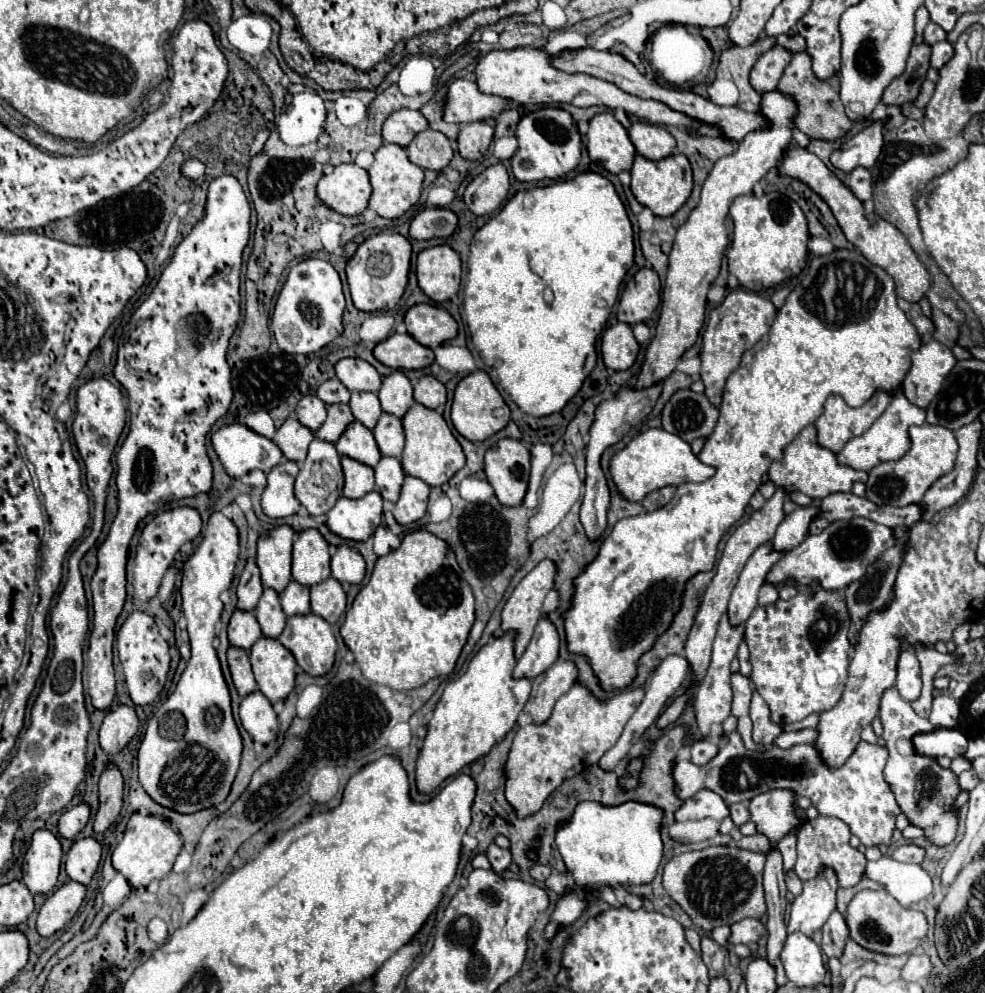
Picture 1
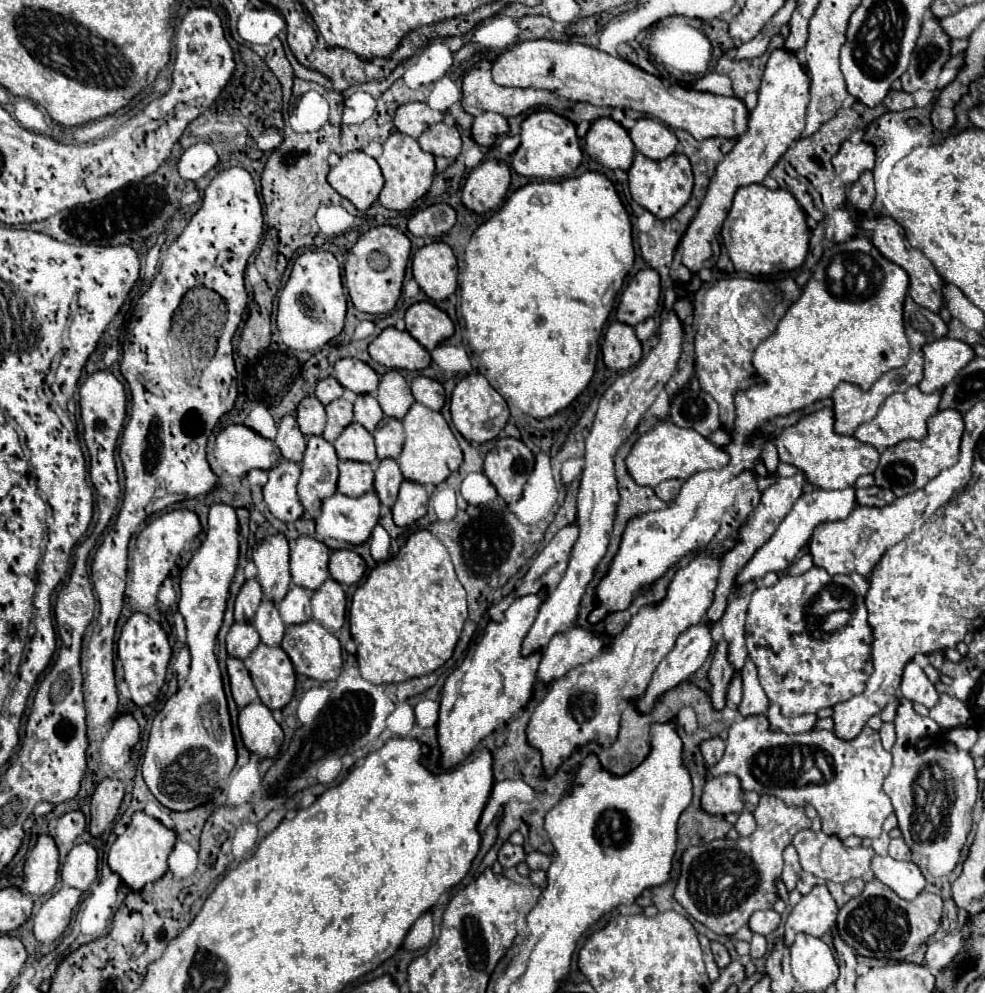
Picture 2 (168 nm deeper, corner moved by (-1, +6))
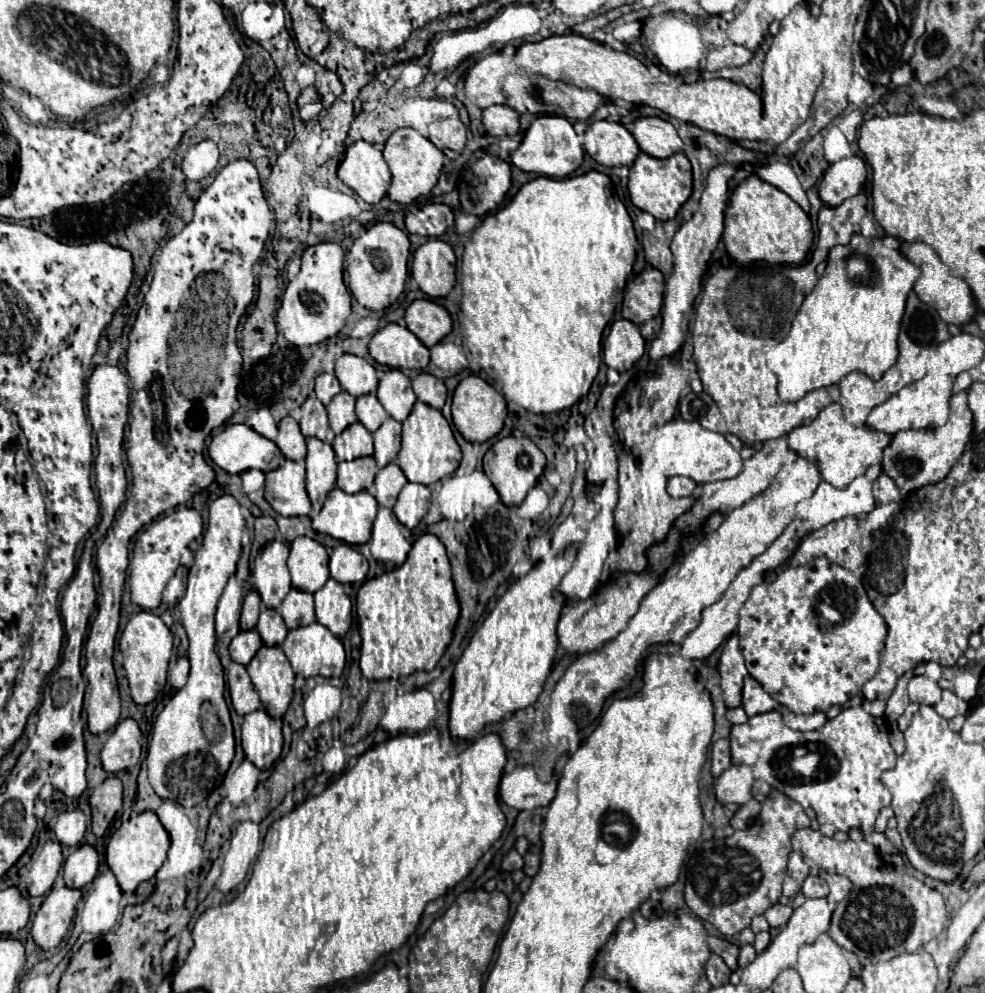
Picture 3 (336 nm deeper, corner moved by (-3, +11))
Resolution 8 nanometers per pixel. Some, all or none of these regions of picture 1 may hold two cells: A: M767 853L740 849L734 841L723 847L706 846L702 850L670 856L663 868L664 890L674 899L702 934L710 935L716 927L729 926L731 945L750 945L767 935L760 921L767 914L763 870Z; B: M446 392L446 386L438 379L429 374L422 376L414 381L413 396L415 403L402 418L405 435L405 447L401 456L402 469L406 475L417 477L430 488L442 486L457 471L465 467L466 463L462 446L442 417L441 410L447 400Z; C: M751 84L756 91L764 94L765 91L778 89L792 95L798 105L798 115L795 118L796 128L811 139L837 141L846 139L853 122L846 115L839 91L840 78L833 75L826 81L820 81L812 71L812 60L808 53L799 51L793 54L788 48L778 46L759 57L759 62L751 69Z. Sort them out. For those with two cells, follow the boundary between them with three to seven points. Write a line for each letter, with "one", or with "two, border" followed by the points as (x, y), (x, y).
A: two, border (759, 919), (745, 917), (729, 926)
B: two, border (415, 402), (429, 409), (438, 409), (440, 411)
C: two, border (793, 54), (783, 69), (783, 73), (776, 86), (777, 88)

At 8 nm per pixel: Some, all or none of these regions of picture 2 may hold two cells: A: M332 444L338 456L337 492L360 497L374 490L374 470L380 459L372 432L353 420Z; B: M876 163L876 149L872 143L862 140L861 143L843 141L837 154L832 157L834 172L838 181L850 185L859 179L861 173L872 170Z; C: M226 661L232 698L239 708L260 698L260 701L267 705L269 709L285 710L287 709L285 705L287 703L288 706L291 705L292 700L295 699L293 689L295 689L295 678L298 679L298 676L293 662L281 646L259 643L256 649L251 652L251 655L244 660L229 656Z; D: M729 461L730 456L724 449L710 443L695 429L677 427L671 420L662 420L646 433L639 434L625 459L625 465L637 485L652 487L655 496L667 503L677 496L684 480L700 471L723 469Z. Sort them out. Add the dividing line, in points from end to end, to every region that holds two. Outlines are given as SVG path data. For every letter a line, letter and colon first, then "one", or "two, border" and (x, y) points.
A: two, border (338, 460), (366, 461), (374, 465)
B: one
C: two, border (244, 660), (244, 666), (252, 678), (252, 683), (258, 697)
D: two, border (683, 480), (675, 477), (667, 478), (659, 482), (654, 488)

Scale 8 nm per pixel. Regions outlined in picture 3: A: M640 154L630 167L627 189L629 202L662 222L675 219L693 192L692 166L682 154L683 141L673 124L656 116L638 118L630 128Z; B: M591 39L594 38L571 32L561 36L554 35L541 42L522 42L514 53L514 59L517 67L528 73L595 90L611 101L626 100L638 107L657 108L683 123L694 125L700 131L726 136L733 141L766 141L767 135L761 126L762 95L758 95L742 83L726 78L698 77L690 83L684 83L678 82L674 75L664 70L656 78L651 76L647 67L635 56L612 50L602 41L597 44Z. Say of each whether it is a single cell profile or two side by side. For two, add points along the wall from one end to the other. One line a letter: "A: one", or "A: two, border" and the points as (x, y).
A: two, border (681, 151), (664, 158), (651, 157), (646, 153), (640, 153)
B: one

